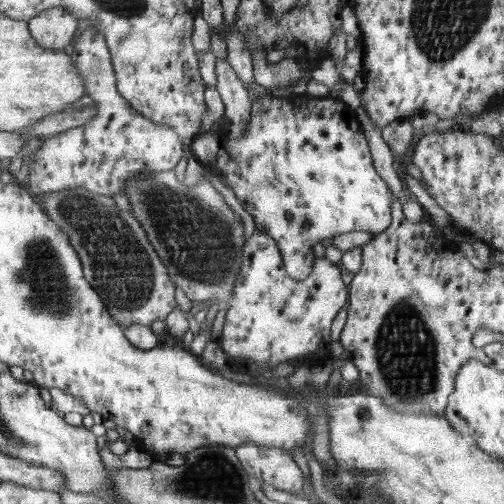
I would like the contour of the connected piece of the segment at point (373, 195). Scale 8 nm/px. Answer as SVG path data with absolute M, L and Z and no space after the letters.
M266 94L259 96L253 103L251 122L247 132L242 138L243 139L229 139L227 128L223 126L223 128L219 128L219 131L214 137L203 138L202 134L195 137L195 140L191 144L191 152L206 166L213 168L216 174L221 177L222 183L234 191L243 209L249 213L249 215L253 216L256 231L267 233L269 237L275 239L277 245L279 245L279 249L282 251L286 269L295 280L307 280L310 274L314 272L317 256L314 253L313 247L322 243L323 240L333 240L335 236L341 236L341 234L354 231L369 232L377 236L389 228L390 221L393 220L393 216L391 216L391 206L394 204L394 192L387 187L387 183L383 182L383 176L379 175L379 172L376 170L374 155L370 149L370 142L366 137L362 122L358 120L356 111L351 110L339 97L311 97L307 94L300 94L298 96L293 95L280 99L273 96L270 97Z

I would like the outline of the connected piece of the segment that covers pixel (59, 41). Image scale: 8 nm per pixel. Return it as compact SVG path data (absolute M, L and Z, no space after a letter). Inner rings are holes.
M63 7L39 13L30 26L31 34L44 49L70 50L79 33L78 18Z

